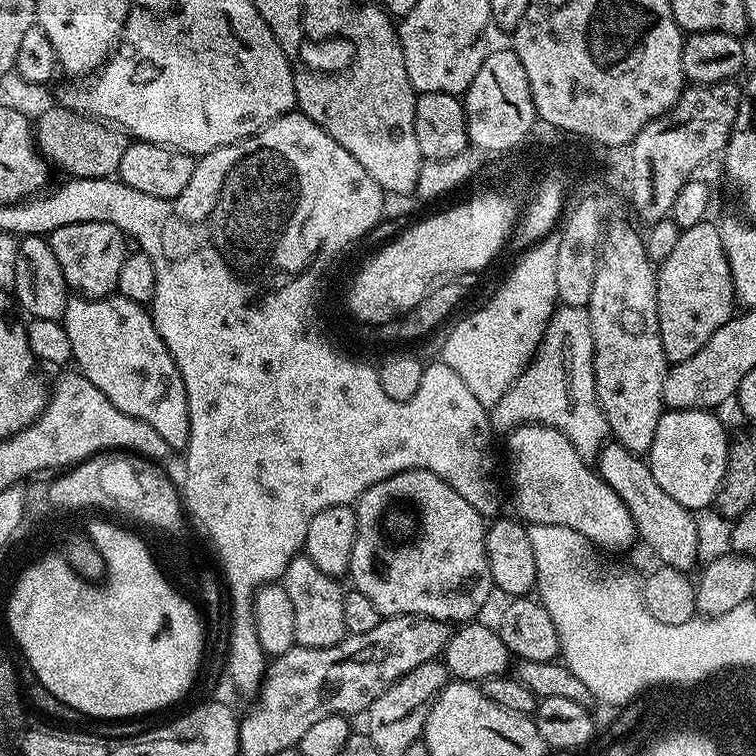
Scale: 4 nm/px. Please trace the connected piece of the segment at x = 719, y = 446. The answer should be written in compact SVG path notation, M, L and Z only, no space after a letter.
M674 408L661 411L654 442L648 447L646 459L650 474L658 486L682 502L690 510L711 509L724 481L728 465L730 435L715 411L707 408Z

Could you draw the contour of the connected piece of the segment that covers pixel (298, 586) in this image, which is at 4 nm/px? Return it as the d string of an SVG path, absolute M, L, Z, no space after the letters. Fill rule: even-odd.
M306 554L296 556L286 566L282 583L294 605L294 638L301 648L329 648L344 639L346 622L342 619L345 589L339 579L322 574Z

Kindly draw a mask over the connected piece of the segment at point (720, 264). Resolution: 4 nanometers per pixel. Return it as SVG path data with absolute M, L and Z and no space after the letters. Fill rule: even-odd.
M706 218L701 224L695 224L681 231L670 256L661 261L656 268L656 297L662 350L670 362L685 360L690 358L690 354L698 354L698 350L702 350L702 346L710 342L710 334L714 334L714 330L718 330L726 321L732 319L734 297L730 268L726 262L720 229L715 223L711 224L711 219Z

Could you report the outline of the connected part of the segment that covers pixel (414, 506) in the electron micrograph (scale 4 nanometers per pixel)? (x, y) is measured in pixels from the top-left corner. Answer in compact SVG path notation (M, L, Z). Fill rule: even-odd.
M415 468L399 472L374 486L370 486L360 495L354 507L356 509L356 537L354 538L354 550L350 554L347 575L352 576L351 587L355 591L366 594L366 598L370 598L370 602L374 602L374 606L378 606L381 617L429 616L435 620L449 622L472 622L479 617L476 615L483 610L488 595L493 595L494 592L490 566L486 558L486 546L484 545L486 520L485 517L478 514L478 510L474 510L474 506L470 506L470 502L466 502L466 498L462 498L462 494L458 494L458 490L454 490L442 478L438 478L438 474Z

